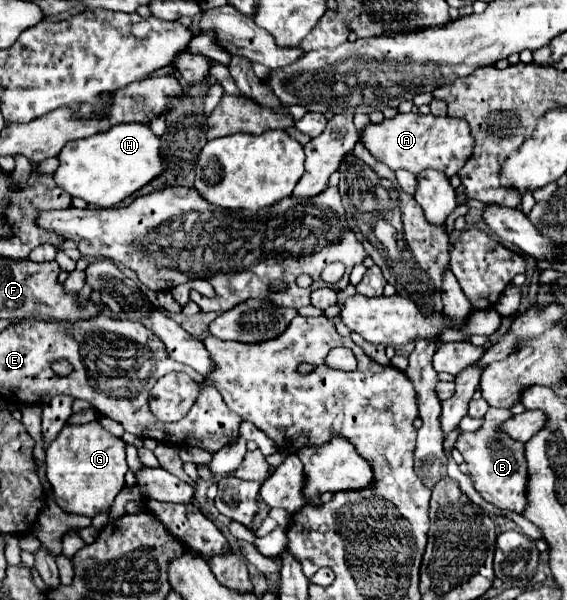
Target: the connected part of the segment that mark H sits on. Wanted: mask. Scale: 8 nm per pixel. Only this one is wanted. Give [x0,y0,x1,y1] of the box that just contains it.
[52,123,162,207]

